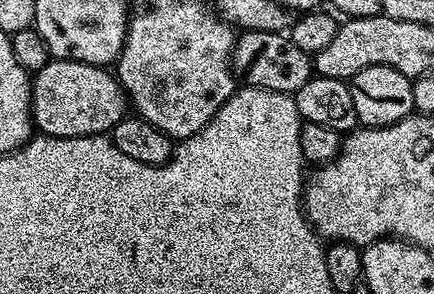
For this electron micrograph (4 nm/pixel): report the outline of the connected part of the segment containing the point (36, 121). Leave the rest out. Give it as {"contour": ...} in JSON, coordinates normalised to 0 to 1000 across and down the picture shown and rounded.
{"contour":[[[120,201],[81,245],[69,282],[69,381],[81,442],[97,459],[122,459],[136,473],[240,459],[256,449],[263,422],[290,391],[290,327],[265,252],[217,214],[184,214],[175,201]]]}

